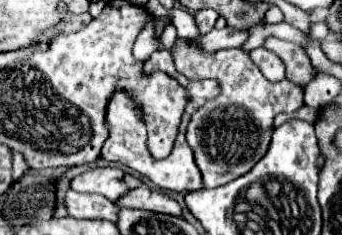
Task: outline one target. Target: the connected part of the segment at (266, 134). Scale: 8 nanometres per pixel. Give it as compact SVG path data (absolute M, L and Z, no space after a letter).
M177 39L177 47L173 51L173 59L175 59L175 67L179 73L183 73L187 79L215 79L221 87L221 93L217 95L217 99L207 101L203 107L199 107L193 115L191 121L187 125L187 143L193 149L195 155L195 163L203 175L203 187L205 189L213 189L217 185L225 185L237 177L241 177L243 173L251 171L253 165L267 153L269 143L271 143L271 133L273 133L273 119L275 115L283 113L289 109L289 113L297 111L299 107L305 105L303 101L303 89L287 79L271 83L263 77L263 73L259 71L259 67L251 61L249 53L245 53L243 49L223 49L217 53L203 53L197 51L197 47L193 47L193 43L181 43L181 39Z

